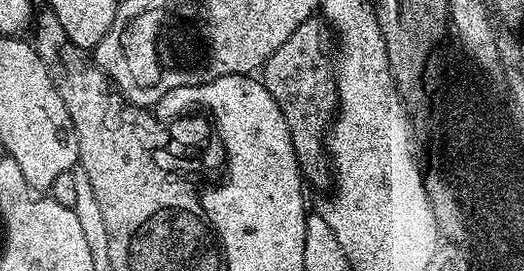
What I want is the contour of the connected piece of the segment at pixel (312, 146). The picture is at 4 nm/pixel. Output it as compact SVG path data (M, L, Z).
M313 18L302 22L274 54L264 63L262 83L278 102L286 126L290 126L290 142L298 158L300 175L309 185L324 188L334 176L332 161L328 158L326 137L332 121L336 119L338 101L336 99L336 70L333 57L328 57L330 29L323 19Z

